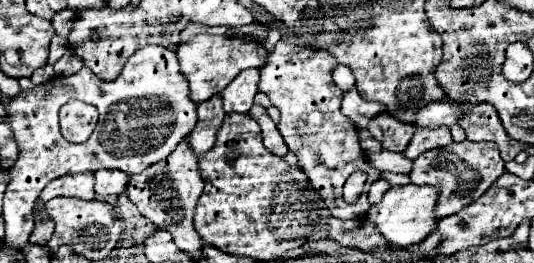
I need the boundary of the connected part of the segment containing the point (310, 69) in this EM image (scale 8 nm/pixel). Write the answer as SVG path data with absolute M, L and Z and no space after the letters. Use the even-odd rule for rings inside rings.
M280 40L266 54L264 66L260 66L258 90L264 92L280 110L280 134L290 152L296 154L298 166L308 176L308 182L312 184L316 194L320 194L332 216L344 220L362 218L370 208L368 188L380 178L380 172L366 164L364 152L358 144L358 130L352 120L348 120L348 116L340 112L342 90L332 80L334 66L336 60L326 50L292 46ZM356 170L368 174L366 192L358 198L356 204L346 204L342 200L342 186L346 178Z

